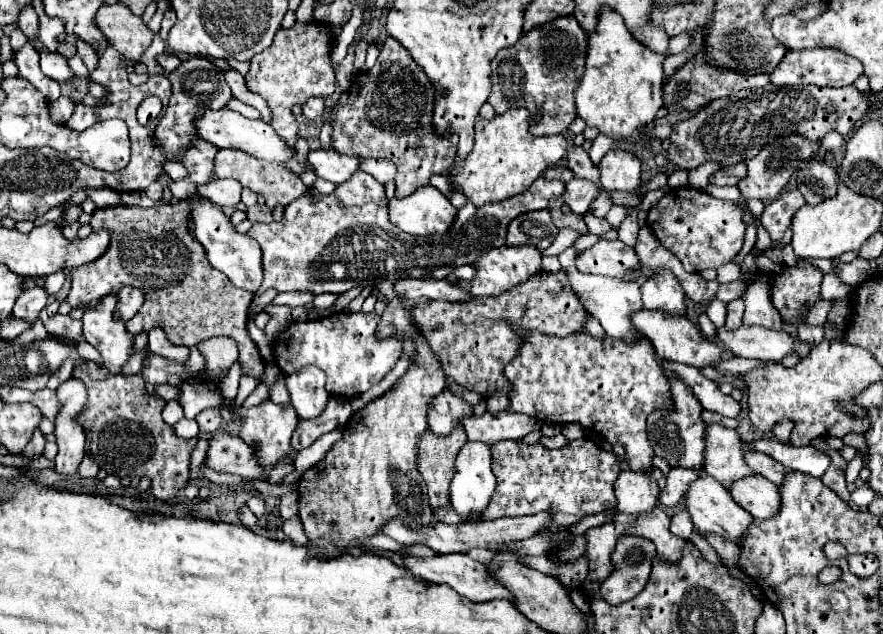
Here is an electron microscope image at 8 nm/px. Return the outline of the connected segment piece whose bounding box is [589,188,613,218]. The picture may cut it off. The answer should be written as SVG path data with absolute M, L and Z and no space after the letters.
M601 188L601 194L599 194L599 198L591 204L591 208L589 208L589 212L593 212L595 216L599 216L599 218L605 218L605 214L609 212L609 208L611 208L613 204L611 204L611 198L609 198L609 194Z

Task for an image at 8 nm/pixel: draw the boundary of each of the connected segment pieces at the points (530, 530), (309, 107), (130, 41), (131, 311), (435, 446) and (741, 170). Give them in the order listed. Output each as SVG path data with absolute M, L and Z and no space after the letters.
M539 512L535 516L525 516L525 518L503 518L503 520L491 520L491 522L485 522L481 520L479 524L459 524L459 526L449 526L449 524L441 524L441 522L435 522L435 524L429 524L425 526L425 530L411 530L407 526L403 526L403 520L389 520L383 528L381 528L381 534L387 534L391 536L393 540L397 540L399 544L405 544L405 546L413 546L413 544L423 544L423 546L429 546L431 550L435 552L469 552L471 548L487 548L491 552L499 552L499 548L503 544L509 544L509 542L517 542L517 540L525 540L525 538L531 538L535 536L537 532L543 532L543 528L547 528L551 516L547 512Z
M311 98L303 104L303 116L305 118L317 118L325 110L325 100L323 98Z
M123 2L113 6L101 4L95 14L95 24L107 42L127 60L139 60L153 38L153 32L143 24L141 16L131 14Z
M125 286L117 296L119 296L119 312L117 314L125 322L131 320L145 302L145 294L139 288L133 288L133 286Z
M461 422L447 436L437 436L431 430L425 430L419 438L417 470L429 488L429 504L433 508L449 504L449 482L455 472L455 454L463 442L467 442L467 434Z
M741 162L741 164L727 166L727 168L721 168L719 172L715 172L711 176L711 184L715 184L715 186L737 186L739 180L743 180L745 176L747 176L747 166L745 166L745 162Z

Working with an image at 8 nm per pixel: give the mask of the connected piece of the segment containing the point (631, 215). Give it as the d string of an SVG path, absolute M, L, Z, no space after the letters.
M627 206L627 218L619 224L617 232L619 232L619 240L627 242L629 246L635 246L637 242L637 232L639 232L639 224L637 224L637 208Z

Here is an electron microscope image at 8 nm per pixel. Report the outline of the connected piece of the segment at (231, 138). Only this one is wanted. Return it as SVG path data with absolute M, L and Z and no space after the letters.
M205 110L199 118L193 120L195 124L195 130L197 130L197 136L215 144L217 148L237 148L237 150L243 150L255 158L261 158L261 160L269 160L269 162L279 162L283 164L285 160L293 158L295 152L293 150L287 150L287 144L275 134L275 130L271 130L271 126L263 120L251 120L251 118L245 118L233 110Z

